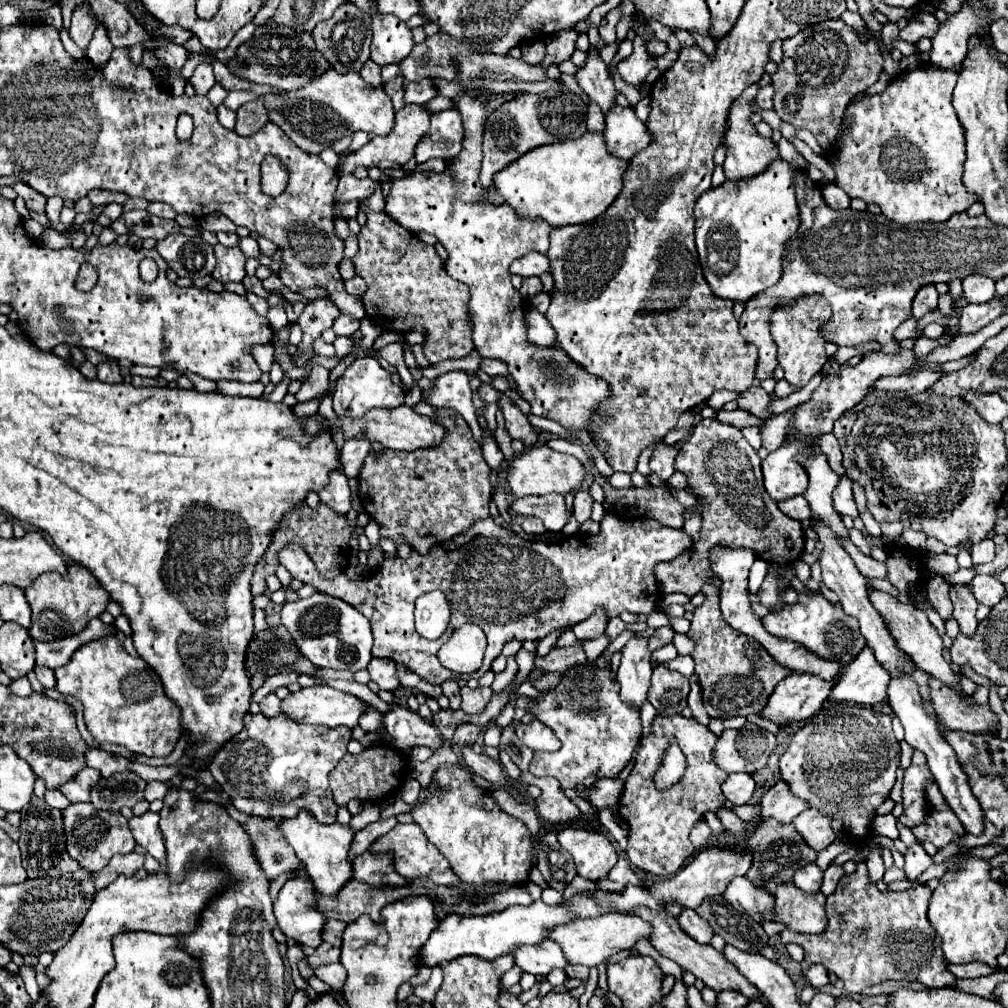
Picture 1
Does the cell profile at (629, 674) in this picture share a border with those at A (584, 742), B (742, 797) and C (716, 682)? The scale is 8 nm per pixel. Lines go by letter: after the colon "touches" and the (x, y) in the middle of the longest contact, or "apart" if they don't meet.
A: touches (620, 696)
B: apart
C: apart

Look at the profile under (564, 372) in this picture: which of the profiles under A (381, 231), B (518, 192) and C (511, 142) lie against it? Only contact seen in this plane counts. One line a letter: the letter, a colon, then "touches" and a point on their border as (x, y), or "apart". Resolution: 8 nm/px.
A: touches (467, 302)
B: touches (529, 217)
C: touches (480, 164)

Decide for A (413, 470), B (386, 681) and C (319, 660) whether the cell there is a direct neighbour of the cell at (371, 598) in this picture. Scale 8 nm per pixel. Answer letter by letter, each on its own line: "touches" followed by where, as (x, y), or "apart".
A: touches (427, 551)
B: touches (385, 659)
C: touches (347, 604)

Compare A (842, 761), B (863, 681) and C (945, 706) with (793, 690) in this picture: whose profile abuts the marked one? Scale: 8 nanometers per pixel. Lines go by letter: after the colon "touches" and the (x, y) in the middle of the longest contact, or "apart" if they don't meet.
A: touches (820, 707)
B: touches (831, 690)
C: apart

